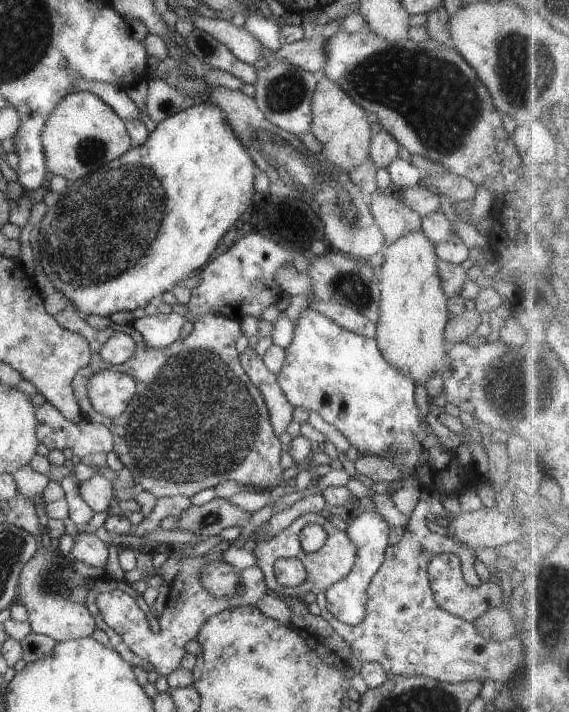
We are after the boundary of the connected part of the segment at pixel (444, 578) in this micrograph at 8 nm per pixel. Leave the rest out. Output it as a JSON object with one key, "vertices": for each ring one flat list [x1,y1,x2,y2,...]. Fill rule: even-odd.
{"vertices":[[440,553,430,560,427,567,427,576,431,592,440,608,444,608,448,614,458,616,467,622,473,623,476,618,484,615,484,612,496,607,505,607,507,598,507,584,502,577,491,578,482,582,481,586,470,587,460,573,460,559,454,554]]}

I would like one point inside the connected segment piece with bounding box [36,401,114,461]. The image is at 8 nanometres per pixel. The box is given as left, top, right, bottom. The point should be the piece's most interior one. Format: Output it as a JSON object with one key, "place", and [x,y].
{"place":[85,438]}

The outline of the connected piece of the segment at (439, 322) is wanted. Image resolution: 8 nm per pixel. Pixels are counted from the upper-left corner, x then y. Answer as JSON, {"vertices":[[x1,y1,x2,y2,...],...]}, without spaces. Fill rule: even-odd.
{"vertices":[[424,230,408,232,384,250,384,262,378,275,381,290,380,320,375,337,384,360,414,380,414,385,425,384,428,378,448,370,444,342,448,320,448,298,440,284,436,243]]}

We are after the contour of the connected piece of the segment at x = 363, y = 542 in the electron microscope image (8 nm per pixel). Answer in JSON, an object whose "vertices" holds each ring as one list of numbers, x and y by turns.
{"vertices":[[378,510,363,512,349,524,347,529,348,538,356,544,358,554,352,570,344,576,343,580,334,582,325,593,327,610,331,612,339,622,344,625,357,625,366,618,368,602,368,586,380,566,384,564,384,552,388,548,389,529,386,520]]}

